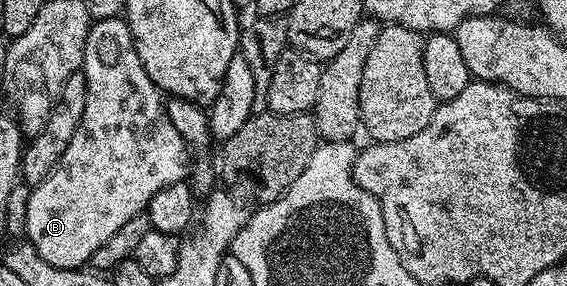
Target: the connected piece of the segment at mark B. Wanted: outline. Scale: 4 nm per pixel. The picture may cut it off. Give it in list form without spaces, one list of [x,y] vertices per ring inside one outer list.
[[[123,17],[98,18],[93,21],[90,32],[86,36],[82,69],[86,76],[86,112],[82,112],[82,124],[78,124],[78,132],[74,132],[74,140],[70,140],[66,152],[62,152],[62,160],[58,160],[58,168],[54,168],[54,172],[50,176],[46,176],[46,180],[42,180],[42,184],[31,187],[32,195],[26,204],[26,224],[24,225],[24,234],[27,241],[32,243],[42,260],[46,260],[55,268],[76,270],[81,269],[85,264],[91,263],[94,252],[98,252],[98,248],[102,248],[102,244],[106,244],[106,240],[110,240],[110,236],[114,236],[114,232],[118,232],[118,228],[122,228],[122,224],[126,224],[126,220],[145,213],[154,192],[158,192],[158,188],[166,188],[166,184],[185,181],[190,170],[190,162],[188,166],[190,148],[182,140],[182,136],[173,131],[172,125],[168,122],[161,95],[147,85],[144,85],[145,87],[140,86],[140,81],[143,83],[146,75],[144,69],[140,66],[132,33]]]

